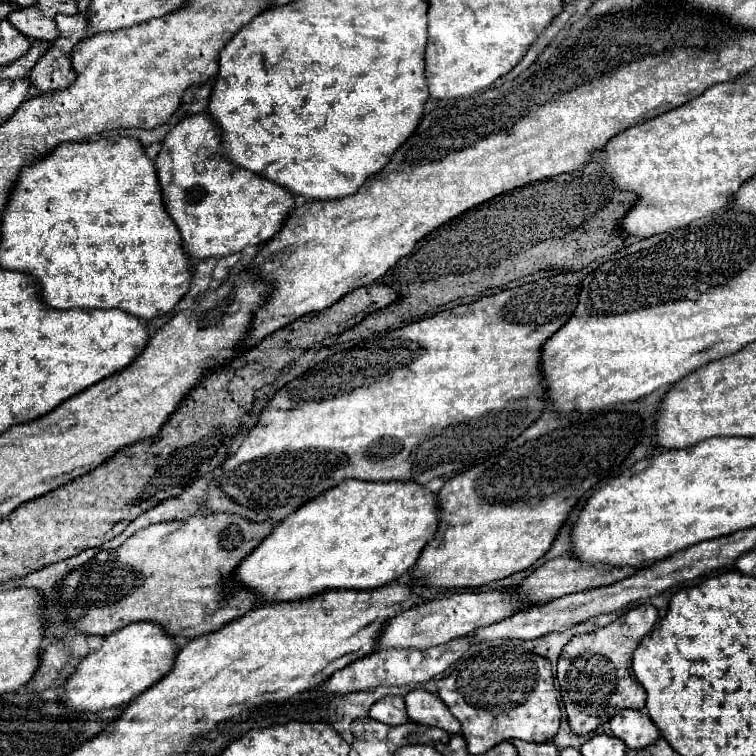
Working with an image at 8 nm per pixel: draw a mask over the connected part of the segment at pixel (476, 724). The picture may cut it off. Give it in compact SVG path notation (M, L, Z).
M484 647L438 681L438 695L462 723L462 735L472 755L484 755L496 743L512 739L546 743L560 727L560 705L550 661L530 651L508 655L502 647Z

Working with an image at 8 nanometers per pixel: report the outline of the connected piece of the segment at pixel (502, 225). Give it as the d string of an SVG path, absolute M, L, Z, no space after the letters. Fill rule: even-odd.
M588 165L582 171L570 173L570 175L558 175L552 179L536 181L532 185L526 185L522 189L514 189L510 193L504 193L486 205L480 205L478 209L466 211L462 217L454 219L452 223L442 225L432 233L432 237L426 237L418 243L416 251L408 257L402 257L394 269L390 269L382 283L390 285L398 293L402 293L404 299L396 301L394 305L376 311L368 315L362 323L352 327L350 331L342 333L338 341L350 341L358 337L368 337L374 333L384 333L392 329L400 329L412 321L418 321L422 317L434 315L442 309L448 309L452 305L458 305L462 301L476 299L488 289L504 287L510 281L516 281L524 275L558 269L558 271L580 271L588 267L592 261L600 257L612 257L620 249L626 247L626 239L620 235L620 219L632 209L632 203L636 203L638 195L634 191L622 191L616 189L612 179L600 171L598 165Z

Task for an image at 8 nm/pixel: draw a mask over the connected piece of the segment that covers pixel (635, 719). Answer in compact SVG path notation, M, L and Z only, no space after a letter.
M622 709L610 719L612 735L622 739L628 749L644 749L652 745L660 731L656 731L656 725L644 711L634 709Z

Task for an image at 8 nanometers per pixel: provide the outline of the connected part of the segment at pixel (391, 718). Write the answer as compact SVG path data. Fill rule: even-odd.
M384 697L370 707L370 717L386 725L402 725L408 721L402 697Z

